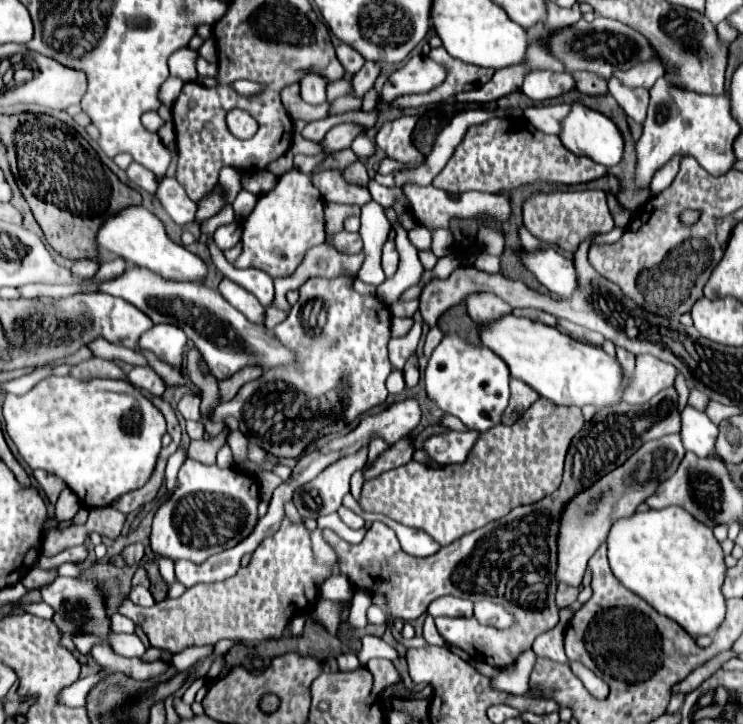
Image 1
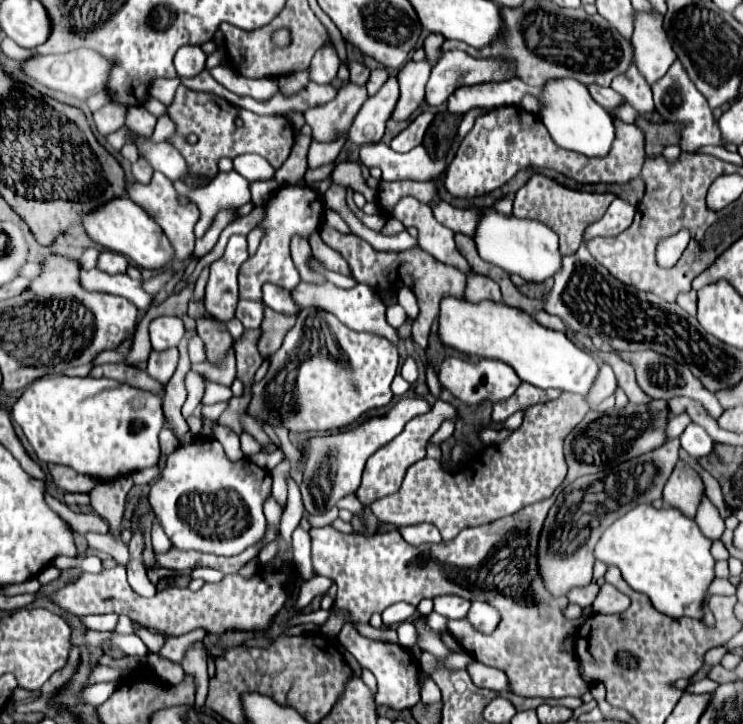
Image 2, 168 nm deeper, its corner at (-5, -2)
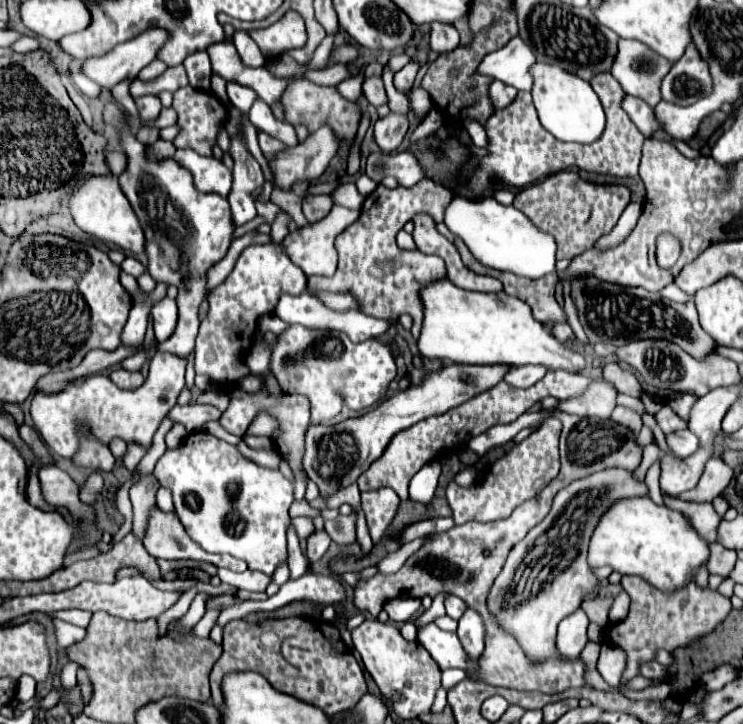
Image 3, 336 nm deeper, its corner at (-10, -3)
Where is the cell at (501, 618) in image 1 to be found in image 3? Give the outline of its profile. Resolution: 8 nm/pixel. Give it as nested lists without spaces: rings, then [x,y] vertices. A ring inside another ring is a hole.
[[[466,610],[458,620],[458,638],[470,660],[476,660],[484,648],[484,624],[474,610]]]

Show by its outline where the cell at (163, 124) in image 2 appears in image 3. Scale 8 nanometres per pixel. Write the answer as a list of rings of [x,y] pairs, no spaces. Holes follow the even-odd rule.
[[[164,108],[164,110],[160,112],[158,120],[156,120],[156,122],[148,122],[148,126],[156,126],[156,128],[166,128],[166,126],[172,126],[172,124],[176,124],[176,120],[178,120],[176,112],[174,112],[172,108]]]

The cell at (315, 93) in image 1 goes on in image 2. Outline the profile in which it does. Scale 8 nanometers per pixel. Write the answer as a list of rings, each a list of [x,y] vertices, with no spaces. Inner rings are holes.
[[[329,45],[329,47],[321,47],[311,65],[309,65],[309,77],[311,81],[315,83],[331,83],[337,75],[337,69],[339,69],[339,57],[335,53],[335,49]]]

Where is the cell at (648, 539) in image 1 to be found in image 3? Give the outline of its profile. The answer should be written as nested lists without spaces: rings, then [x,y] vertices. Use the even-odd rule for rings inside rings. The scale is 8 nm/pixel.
[[[648,496],[620,498],[598,520],[588,544],[590,566],[610,566],[620,574],[636,574],[656,588],[670,592],[686,584],[692,570],[710,556],[708,544],[676,510],[654,504]]]

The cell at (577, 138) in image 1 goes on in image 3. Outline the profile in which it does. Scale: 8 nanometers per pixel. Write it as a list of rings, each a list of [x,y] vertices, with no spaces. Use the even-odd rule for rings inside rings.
[[[536,62],[530,68],[532,74],[532,100],[538,112],[538,118],[542,126],[556,136],[558,140],[564,142],[580,142],[580,144],[590,144],[602,136],[602,128],[606,124],[602,104],[592,90],[592,86],[582,80],[580,76],[574,76],[554,64],[544,64]]]

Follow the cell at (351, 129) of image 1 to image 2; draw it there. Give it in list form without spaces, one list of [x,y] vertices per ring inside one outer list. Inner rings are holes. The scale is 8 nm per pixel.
[[[395,75],[387,79],[387,83],[379,89],[377,95],[369,97],[361,111],[355,115],[347,139],[355,145],[379,143],[385,133],[385,123],[391,119],[391,113],[399,99],[399,85]]]

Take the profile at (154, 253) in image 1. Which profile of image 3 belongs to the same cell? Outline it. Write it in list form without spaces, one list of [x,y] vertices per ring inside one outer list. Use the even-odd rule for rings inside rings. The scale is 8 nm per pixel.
[[[114,174],[104,176],[90,176],[78,190],[70,194],[70,212],[74,222],[88,234],[96,236],[98,240],[112,242],[124,250],[132,252],[144,252],[144,236],[142,228],[138,224],[138,218],[134,216],[134,210],[130,208],[130,202],[120,192],[118,178]]]

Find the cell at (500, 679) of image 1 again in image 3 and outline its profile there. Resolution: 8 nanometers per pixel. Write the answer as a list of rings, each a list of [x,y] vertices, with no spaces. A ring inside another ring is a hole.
[[[424,624],[418,628],[418,642],[430,652],[430,656],[444,668],[462,668],[474,672],[478,668],[476,660],[466,660],[460,640],[454,632],[444,632],[436,624]]]

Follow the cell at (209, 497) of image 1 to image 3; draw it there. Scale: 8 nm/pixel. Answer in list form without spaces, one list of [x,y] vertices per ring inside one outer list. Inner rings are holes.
[[[202,430],[188,434],[182,446],[166,450],[156,462],[154,476],[162,486],[172,490],[178,518],[188,536],[206,552],[242,558],[250,570],[260,570],[268,576],[286,562],[288,508],[294,498],[292,482],[280,470],[264,468],[244,458],[236,446]]]

